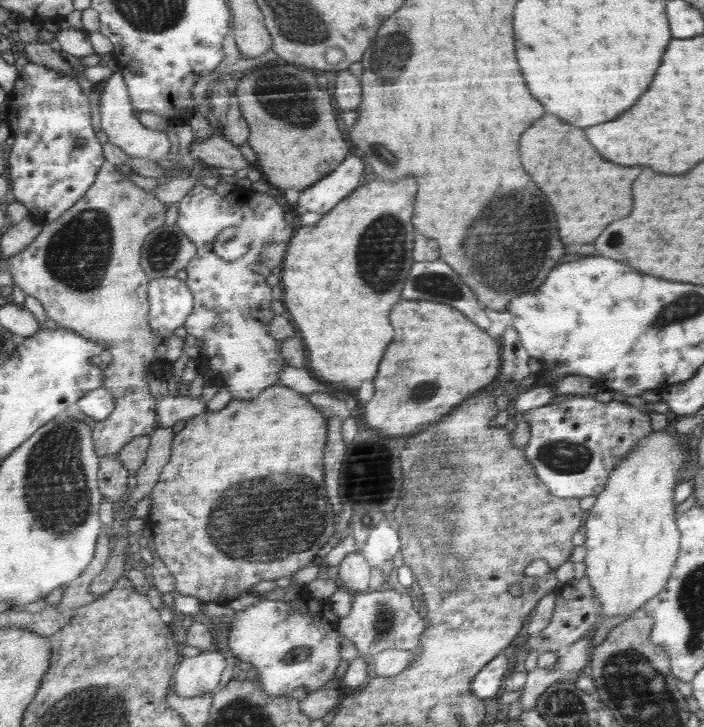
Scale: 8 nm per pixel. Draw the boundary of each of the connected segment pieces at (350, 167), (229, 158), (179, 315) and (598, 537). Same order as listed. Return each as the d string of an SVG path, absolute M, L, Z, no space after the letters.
M360 152L351 154L336 169L310 188L302 190L297 199L300 212L310 211L325 215L348 195L363 184L364 162Z
M217 135L202 141L194 140L190 143L189 152L192 157L202 159L213 167L237 171L250 166L236 145Z
M176 277L152 280L147 295L151 299L150 324L158 338L166 338L187 322L192 312L193 291Z
M667 425L662 430L652 431L652 434L648 434L648 438L640 441L639 448L628 453L624 462L620 464L620 470L616 470L616 474L612 474L612 486L608 486L608 490L603 490L602 493L597 494L595 504L587 510L588 520L583 532L586 536L586 541L583 546L586 548L587 553L583 562L587 564L585 576L590 579L591 587L595 590L595 597L601 604L601 614L599 616L606 618L630 616L628 619L632 619L634 618L634 613L632 612L635 612L637 609L641 614L642 606L664 588L670 576L670 571L674 566L674 561L677 559L678 542L680 542L681 532L678 532L678 528L676 528L676 516L674 516L674 488L678 484L678 474L680 474L680 468L684 464L684 448L682 448L682 442L674 440L674 436L672 436L674 432L670 432L670 430L671 426Z

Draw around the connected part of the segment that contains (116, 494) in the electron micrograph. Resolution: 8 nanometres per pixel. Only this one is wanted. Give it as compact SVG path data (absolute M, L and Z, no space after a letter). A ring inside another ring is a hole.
M101 456L99 469L99 487L104 496L110 502L123 501L128 492L128 476L130 472L118 460L112 460L116 456Z

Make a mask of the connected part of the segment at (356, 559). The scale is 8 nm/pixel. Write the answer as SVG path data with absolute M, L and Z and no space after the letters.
M360 551L345 556L338 565L338 583L352 593L369 590L371 568Z

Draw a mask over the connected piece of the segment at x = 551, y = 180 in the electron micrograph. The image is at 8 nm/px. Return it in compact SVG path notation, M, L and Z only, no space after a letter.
M548 114L540 118L540 122L536 122L528 134L524 134L520 150L524 150L524 166L530 166L524 170L536 178L536 184L540 190L544 190L544 194L548 194L548 198L552 198L552 206L556 206L556 214L560 214L560 238L564 238L564 244L594 242L610 222L626 218L630 214L632 182L642 172L642 166L626 168L604 160L586 140L580 128Z

